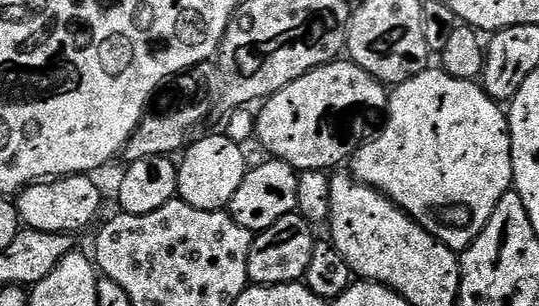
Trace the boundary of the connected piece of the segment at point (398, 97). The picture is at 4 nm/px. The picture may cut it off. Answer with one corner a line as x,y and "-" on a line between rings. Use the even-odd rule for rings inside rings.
427,69
407,81
396,84
389,91
389,110
383,119
383,126
374,134
369,142
362,145
351,160
351,174
360,183
382,191
401,211
406,211
427,233
431,233
443,245
458,253
464,252
477,239
477,234
487,225
491,213
495,213
495,205
513,187
513,158
511,157
511,137
509,136
509,117
498,100
492,99
481,86
472,79
451,77
440,69

